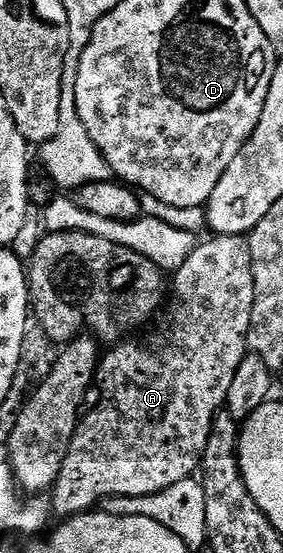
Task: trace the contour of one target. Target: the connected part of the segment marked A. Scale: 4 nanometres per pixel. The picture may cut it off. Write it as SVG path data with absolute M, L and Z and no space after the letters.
M220 234L209 238L208 242L200 241L185 264L174 272L175 299L172 300L171 307L169 302L162 311L155 334L144 333L139 336L144 338L124 340L112 345L108 349L111 351L102 355L97 371L97 390L99 386L103 399L96 410L88 409L82 415L71 447L67 449L67 458L63 461L59 479L53 487L53 510L56 515L60 514L60 519L66 520L73 514L90 511L95 501L96 505L100 500L111 498L115 494L125 493L130 498L156 494L192 477L200 469L211 425L215 415L224 409L227 393L233 385L233 382L225 384L225 378L234 377L233 366L209 364L209 360L195 356L195 350L199 350L199 338L193 338L197 336L195 318L199 318L199 310L203 312L207 308L239 306L245 312L245 308L253 304L250 241L237 235Z

